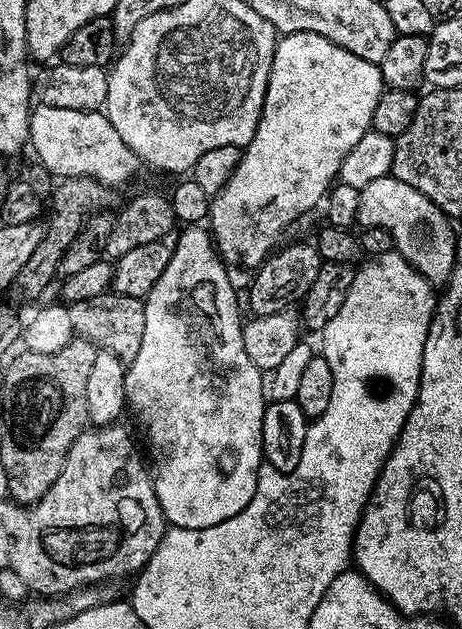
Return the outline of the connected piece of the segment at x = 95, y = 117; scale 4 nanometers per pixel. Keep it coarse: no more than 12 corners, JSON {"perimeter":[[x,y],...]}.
{"perimeter":[[31,109],[52,177],[127,184],[141,161],[102,111]]}

